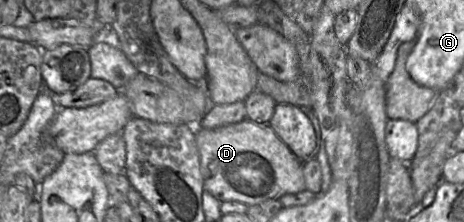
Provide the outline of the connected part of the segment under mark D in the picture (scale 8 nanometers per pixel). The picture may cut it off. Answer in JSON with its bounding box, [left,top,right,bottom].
[194,119,306,206]

